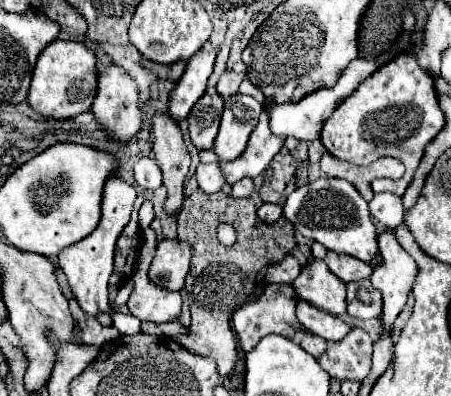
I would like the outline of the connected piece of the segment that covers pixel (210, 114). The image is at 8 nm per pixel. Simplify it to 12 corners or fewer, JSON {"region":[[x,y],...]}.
{"region":[[205,93],[191,109],[189,133],[211,149],[219,131],[223,97]]}

